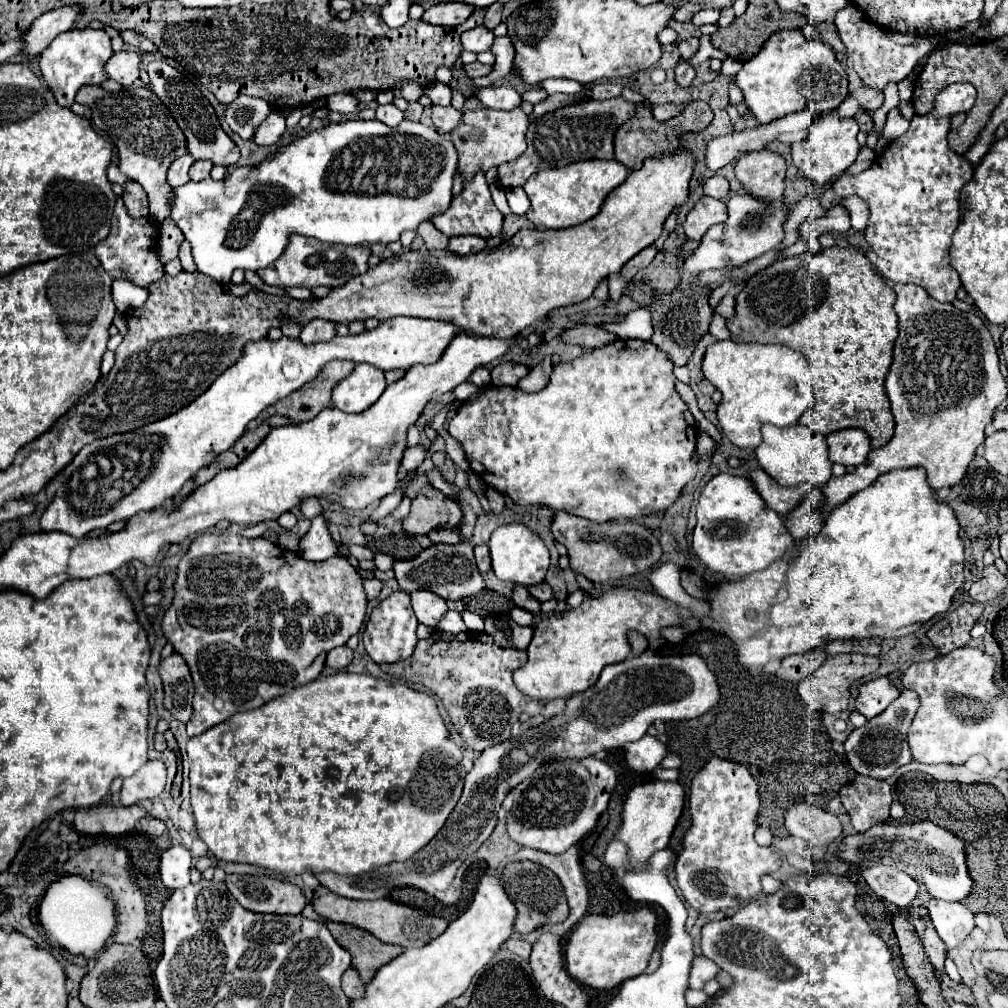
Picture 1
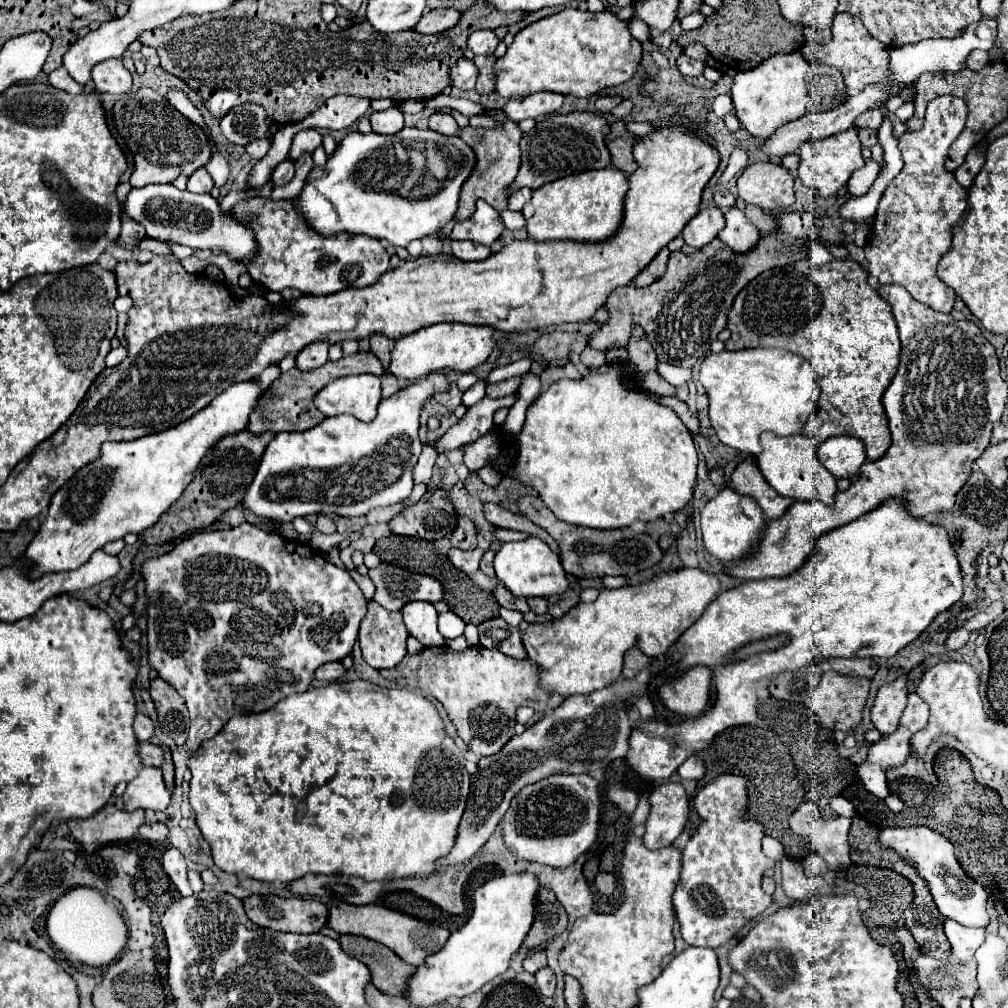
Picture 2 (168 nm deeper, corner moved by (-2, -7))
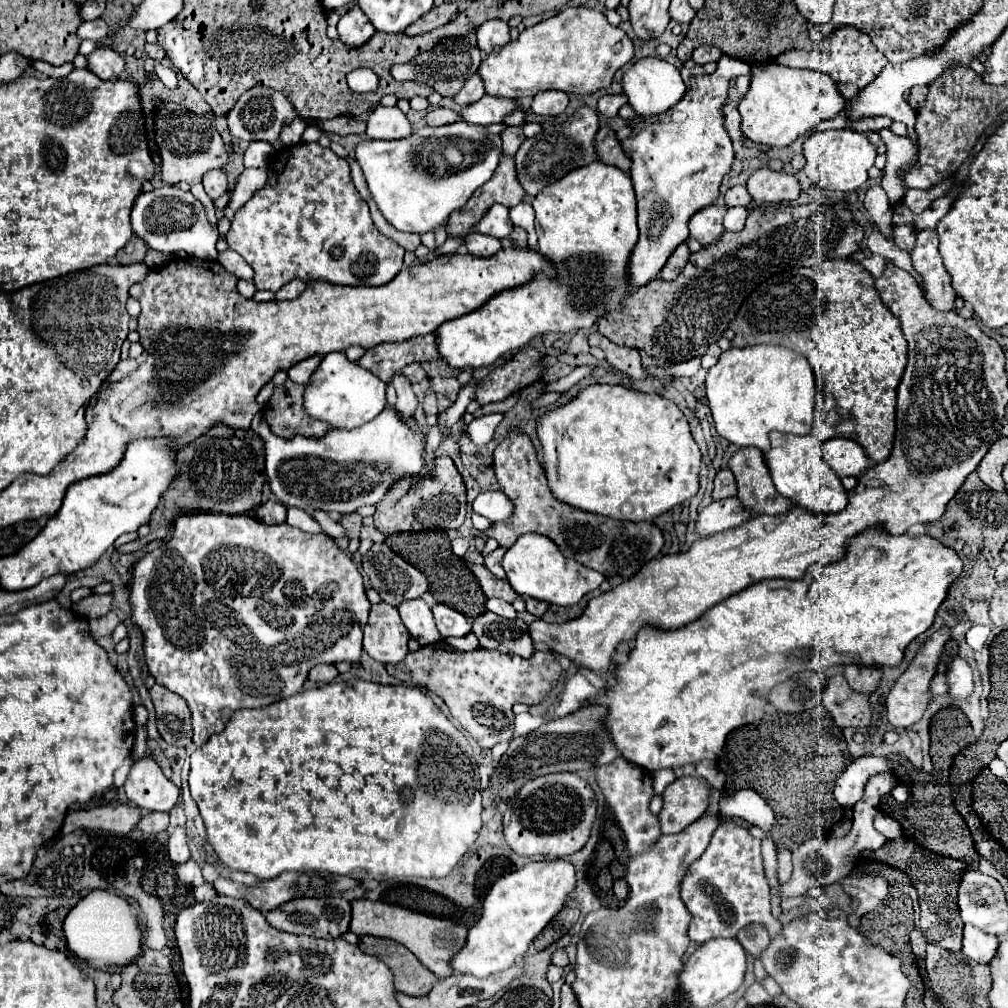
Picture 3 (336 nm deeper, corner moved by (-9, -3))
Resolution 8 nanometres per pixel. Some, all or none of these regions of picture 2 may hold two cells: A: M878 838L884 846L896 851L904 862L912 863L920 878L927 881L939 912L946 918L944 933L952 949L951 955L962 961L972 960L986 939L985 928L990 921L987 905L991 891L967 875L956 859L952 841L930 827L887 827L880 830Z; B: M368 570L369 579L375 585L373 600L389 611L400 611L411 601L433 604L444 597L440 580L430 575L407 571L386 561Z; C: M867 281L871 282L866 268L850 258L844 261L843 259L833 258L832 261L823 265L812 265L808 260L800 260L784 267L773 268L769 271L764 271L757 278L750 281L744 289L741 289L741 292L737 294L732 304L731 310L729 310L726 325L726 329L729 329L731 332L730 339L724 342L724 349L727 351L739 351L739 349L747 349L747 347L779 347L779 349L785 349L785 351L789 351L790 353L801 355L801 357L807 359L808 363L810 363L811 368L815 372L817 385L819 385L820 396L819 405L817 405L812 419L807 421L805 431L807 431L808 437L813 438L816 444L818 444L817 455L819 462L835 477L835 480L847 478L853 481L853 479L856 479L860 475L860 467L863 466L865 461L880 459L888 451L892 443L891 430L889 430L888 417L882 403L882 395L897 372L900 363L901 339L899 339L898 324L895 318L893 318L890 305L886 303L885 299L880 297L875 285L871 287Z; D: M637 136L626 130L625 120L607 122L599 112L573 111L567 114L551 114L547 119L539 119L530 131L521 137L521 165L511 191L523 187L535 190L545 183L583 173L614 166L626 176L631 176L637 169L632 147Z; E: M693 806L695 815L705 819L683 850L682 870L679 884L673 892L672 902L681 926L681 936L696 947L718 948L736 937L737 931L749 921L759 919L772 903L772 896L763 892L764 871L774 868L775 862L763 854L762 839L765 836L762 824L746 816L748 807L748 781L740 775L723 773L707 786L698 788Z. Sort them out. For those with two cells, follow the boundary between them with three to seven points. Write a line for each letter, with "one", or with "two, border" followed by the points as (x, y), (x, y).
A: two, border (946, 918), (956, 920), (966, 926), (984, 928)
B: one
C: two, border (818, 444), (831, 436), (848, 434), (856, 437), (863, 444), (865, 456), (868, 459)
D: two, border (610, 123), (603, 138), (610, 155), (610, 165)
E: one

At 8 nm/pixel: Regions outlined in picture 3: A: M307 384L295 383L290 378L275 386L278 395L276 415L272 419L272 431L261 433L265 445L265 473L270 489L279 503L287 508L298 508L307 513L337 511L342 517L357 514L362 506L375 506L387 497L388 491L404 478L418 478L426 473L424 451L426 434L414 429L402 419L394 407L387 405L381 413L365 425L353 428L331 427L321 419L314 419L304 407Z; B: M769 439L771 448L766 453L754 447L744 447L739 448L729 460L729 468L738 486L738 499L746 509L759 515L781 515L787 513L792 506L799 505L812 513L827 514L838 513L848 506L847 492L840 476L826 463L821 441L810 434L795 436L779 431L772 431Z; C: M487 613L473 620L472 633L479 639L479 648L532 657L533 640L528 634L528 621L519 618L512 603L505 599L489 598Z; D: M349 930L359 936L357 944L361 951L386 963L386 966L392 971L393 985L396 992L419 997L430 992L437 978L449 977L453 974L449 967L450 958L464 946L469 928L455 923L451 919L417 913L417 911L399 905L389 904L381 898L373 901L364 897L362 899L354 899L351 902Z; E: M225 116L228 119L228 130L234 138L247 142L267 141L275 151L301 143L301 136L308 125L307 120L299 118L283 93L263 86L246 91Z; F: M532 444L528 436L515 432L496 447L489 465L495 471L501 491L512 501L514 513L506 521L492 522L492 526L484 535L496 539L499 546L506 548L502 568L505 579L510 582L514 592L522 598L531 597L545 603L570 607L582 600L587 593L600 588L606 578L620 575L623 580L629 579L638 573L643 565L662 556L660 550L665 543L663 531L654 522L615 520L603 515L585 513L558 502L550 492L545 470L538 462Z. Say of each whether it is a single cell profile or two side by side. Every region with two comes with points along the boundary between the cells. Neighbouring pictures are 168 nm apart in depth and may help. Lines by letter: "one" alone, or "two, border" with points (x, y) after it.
A: two, border (331, 427), (321, 435), (312, 436), (292, 434), (286, 437), (274, 433)
B: two, border (765, 453), (764, 461), (773, 486), (780, 494), (794, 504)
C: two, border (487, 611), (495, 612), (503, 618), (518, 616)
D: two, border (359, 936), (381, 936), (403, 944), (436, 978)
E: two, border (298, 118), (293, 118), (280, 131), (279, 139), (284, 145)
F: two, border (506, 549), (524, 532), (538, 532), (547, 536), (565, 556), (597, 570), (605, 578)

